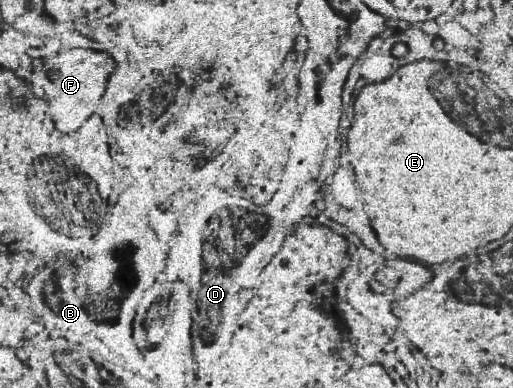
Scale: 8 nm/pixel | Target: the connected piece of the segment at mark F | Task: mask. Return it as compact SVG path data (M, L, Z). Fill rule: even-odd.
M71 48L61 52L55 58L45 60L45 70L43 70L43 78L45 78L45 98L51 104L51 116L55 126L61 132L73 132L77 130L85 120L89 120L95 110L97 104L105 92L107 86L107 76L113 68L113 60L107 58L107 54L97 48Z

